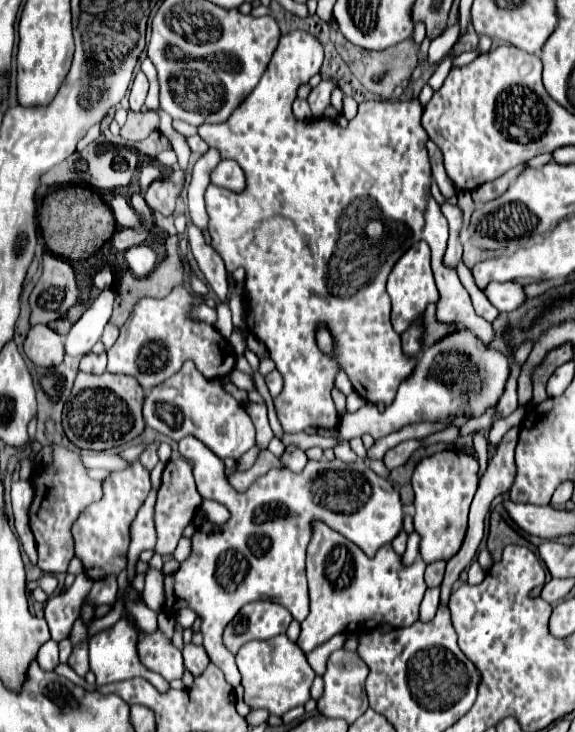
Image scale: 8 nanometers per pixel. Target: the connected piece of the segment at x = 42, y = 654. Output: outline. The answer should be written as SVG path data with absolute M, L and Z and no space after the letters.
M46 641L40 651L38 651L38 665L46 671L52 671L58 665L58 643L56 641Z

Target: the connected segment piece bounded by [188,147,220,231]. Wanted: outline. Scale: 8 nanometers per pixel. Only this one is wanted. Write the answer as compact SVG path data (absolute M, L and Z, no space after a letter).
M210 147L194 165L192 169L192 177L190 177L190 185L188 185L188 213L190 219L196 227L200 227L202 231L208 229L208 215L204 209L204 191L210 183L210 171L220 163L220 153L218 149Z

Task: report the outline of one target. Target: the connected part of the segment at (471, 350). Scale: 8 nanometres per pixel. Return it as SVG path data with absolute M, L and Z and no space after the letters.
M468 329L456 331L422 353L414 373L400 385L394 403L384 413L378 413L376 405L366 403L356 413L346 413L342 417L340 435L346 441L362 437L364 433L370 433L374 439L380 439L408 423L436 421L444 419L448 413L482 415L490 405L498 403L508 373L510 361L500 351L492 347L480 347L474 333Z

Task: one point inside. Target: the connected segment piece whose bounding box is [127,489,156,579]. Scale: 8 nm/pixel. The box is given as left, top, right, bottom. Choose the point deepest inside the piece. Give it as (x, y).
(143, 533)

